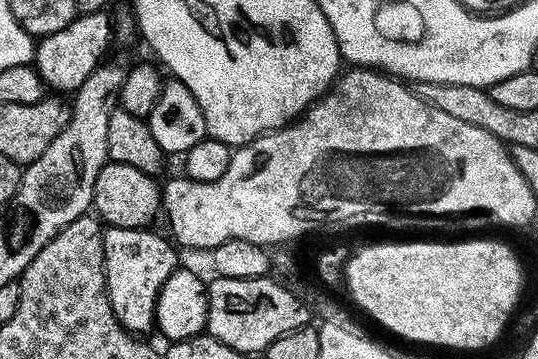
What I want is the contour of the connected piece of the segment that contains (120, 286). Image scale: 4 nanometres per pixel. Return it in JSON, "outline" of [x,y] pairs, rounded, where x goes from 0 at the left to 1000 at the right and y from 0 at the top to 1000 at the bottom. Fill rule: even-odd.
{"outline":[[[199,632],[190,652],[197,721],[197,825],[229,914],[251,930],[271,930],[264,925],[288,911],[294,822],[327,735],[322,702],[325,694],[309,691],[310,660],[271,643],[279,641],[270,632]]]}

